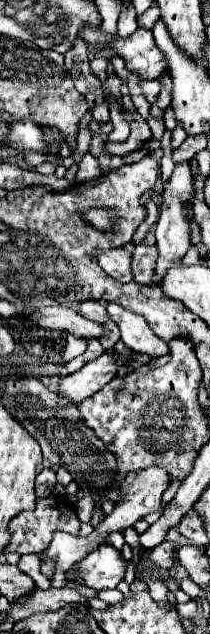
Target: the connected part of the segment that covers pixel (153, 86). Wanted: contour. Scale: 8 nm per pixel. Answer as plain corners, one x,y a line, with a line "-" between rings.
140,80
138,84
140,84
140,88
142,88
142,92
144,92
146,100
152,104
152,102
156,100
156,96
158,96
160,82
158,82
158,80

